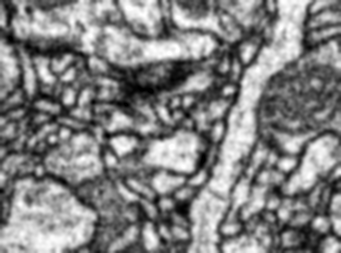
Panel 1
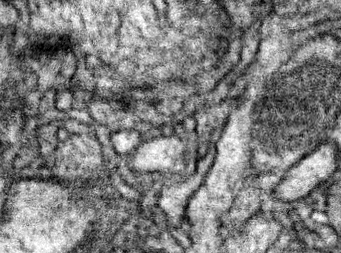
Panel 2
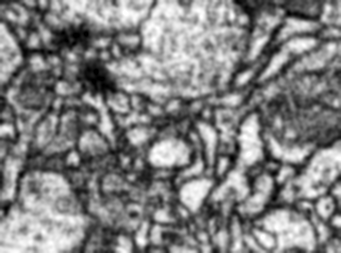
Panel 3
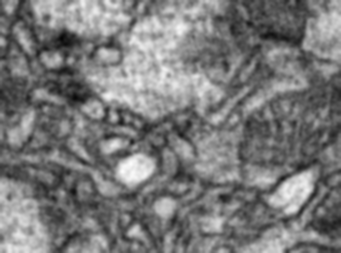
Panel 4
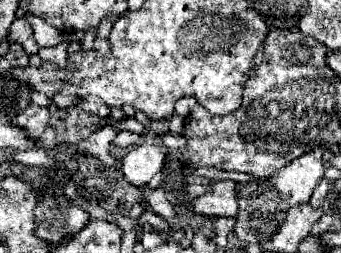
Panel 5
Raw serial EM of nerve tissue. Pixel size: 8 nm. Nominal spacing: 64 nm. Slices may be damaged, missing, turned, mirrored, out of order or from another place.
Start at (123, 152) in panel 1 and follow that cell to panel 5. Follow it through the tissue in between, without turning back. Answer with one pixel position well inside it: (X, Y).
(125, 139)

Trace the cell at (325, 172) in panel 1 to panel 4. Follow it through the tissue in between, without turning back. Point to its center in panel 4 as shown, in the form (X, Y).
(284, 202)

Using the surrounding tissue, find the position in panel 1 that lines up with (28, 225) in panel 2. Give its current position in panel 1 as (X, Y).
(27, 224)

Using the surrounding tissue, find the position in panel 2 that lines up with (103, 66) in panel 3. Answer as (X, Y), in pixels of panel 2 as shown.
(80, 72)

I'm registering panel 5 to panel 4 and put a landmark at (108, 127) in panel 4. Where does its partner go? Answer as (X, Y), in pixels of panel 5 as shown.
(114, 123)

